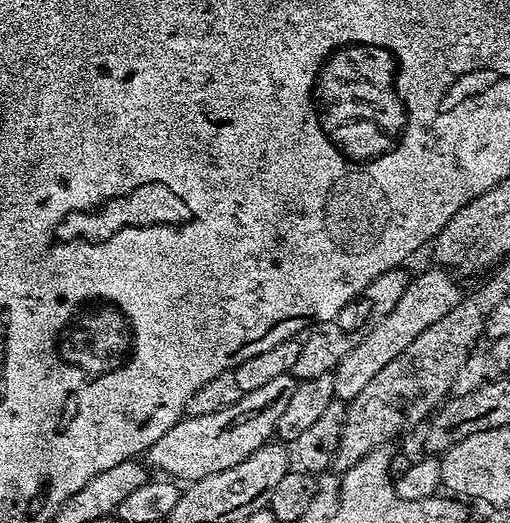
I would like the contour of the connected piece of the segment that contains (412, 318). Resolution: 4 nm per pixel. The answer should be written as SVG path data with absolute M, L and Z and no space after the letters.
M432 270L425 271L422 275L414 274L407 289L403 289L403 297L399 297L395 309L391 309L391 313L387 313L383 321L374 325L363 337L363 341L359 341L359 345L355 345L355 349L343 357L343 361L339 361L331 373L333 393L338 400L352 401L359 397L359 392L378 375L379 369L383 369L390 361L395 361L395 357L399 357L399 353L403 353L403 349L407 349L407 345L411 345L411 341L415 341L423 329L435 325L435 321L440 321L445 314L451 313L451 309L455 309L455 305L459 305L463 287L456 283L458 280L448 270Z

